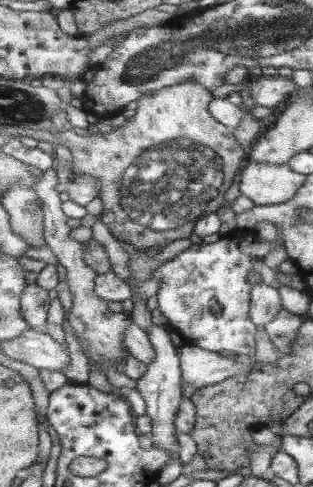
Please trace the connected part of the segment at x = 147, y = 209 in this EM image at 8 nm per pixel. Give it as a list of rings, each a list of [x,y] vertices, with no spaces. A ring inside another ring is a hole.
[[[186,82],[185,84],[176,84],[175,86],[161,88],[144,96],[137,102],[139,105],[134,116],[127,118],[123,126],[113,127],[110,133],[83,136],[69,129],[62,132],[39,130],[25,135],[29,135],[37,141],[47,141],[57,147],[66,146],[69,150],[72,150],[74,158],[72,170],[74,174],[94,176],[99,181],[99,188],[101,188],[100,198],[105,204],[101,219],[109,226],[111,232],[120,242],[132,244],[138,249],[138,252],[141,252],[145,248],[165,248],[174,240],[189,238],[191,234],[194,234],[196,224],[199,224],[199,220],[203,220],[204,216],[209,216],[211,213],[219,212],[219,208],[223,208],[229,202],[227,192],[230,192],[231,186],[234,184],[234,178],[239,174],[240,169],[244,168],[244,161],[247,161],[249,158],[247,156],[247,148],[239,145],[239,136],[233,136],[231,129],[227,128],[227,125],[215,120],[215,117],[210,113],[210,104],[213,99],[213,94],[211,94],[209,88],[205,88],[198,82]]]

